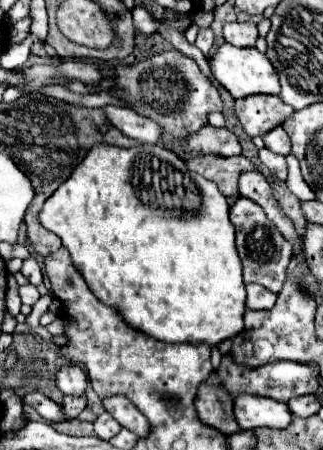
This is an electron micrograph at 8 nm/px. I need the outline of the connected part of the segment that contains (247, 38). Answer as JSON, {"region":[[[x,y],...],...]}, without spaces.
{"region":[[[225,23],[223,37],[235,47],[255,47],[257,25],[255,23]]]}

